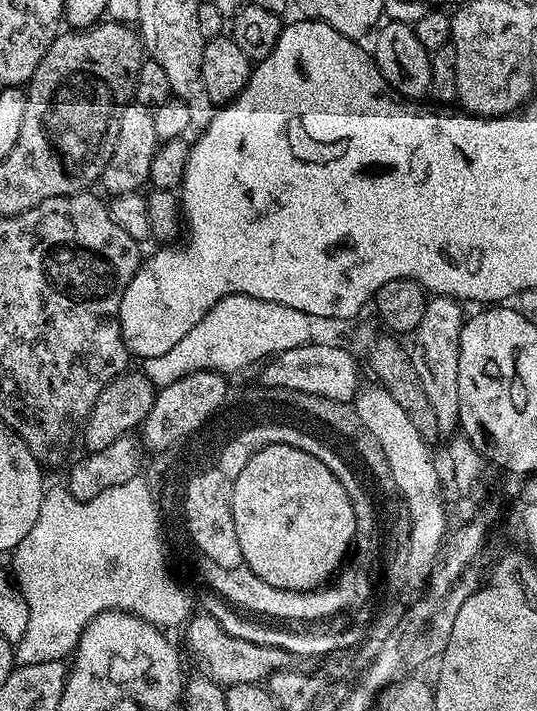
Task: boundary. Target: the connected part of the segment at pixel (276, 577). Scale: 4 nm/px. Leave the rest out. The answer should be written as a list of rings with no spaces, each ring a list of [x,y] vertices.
[[[289,444],[266,446],[246,462],[242,474],[238,474],[238,482],[234,482],[232,513],[244,564],[263,582],[279,590],[302,592],[327,585],[354,544],[355,514],[346,490],[318,458]]]

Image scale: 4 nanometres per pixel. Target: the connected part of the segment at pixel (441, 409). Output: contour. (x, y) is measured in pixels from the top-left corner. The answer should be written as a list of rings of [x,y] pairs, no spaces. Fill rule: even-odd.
[[[433,295],[428,301],[426,310],[422,313],[422,319],[414,329],[409,345],[409,356],[411,358],[412,369],[418,375],[418,380],[422,383],[422,390],[425,391],[426,398],[430,406],[433,407],[434,415],[437,417],[438,428],[441,435],[448,436],[457,431],[460,421],[461,403],[458,399],[458,354],[460,353],[460,332],[463,328],[463,321],[466,312],[463,312],[461,301],[452,299],[451,296]]]

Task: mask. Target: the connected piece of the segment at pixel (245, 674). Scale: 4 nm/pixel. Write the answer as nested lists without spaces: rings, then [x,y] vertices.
[[[193,615],[187,621],[188,648],[201,660],[208,664],[207,675],[218,684],[260,684],[267,681],[274,672],[283,672],[293,662],[294,656],[283,647],[268,645],[260,640],[247,640],[244,636],[235,636],[227,632],[212,616]]]

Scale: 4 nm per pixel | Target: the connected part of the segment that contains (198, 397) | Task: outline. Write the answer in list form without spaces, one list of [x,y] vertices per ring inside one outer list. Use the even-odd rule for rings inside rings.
[[[195,372],[186,374],[186,378],[178,378],[178,382],[170,382],[170,386],[159,389],[154,398],[154,406],[150,406],[150,414],[146,414],[142,425],[142,444],[152,452],[164,452],[176,443],[187,441],[192,431],[205,427],[207,420],[220,408],[220,403],[227,401],[230,387],[223,375],[218,372]]]

